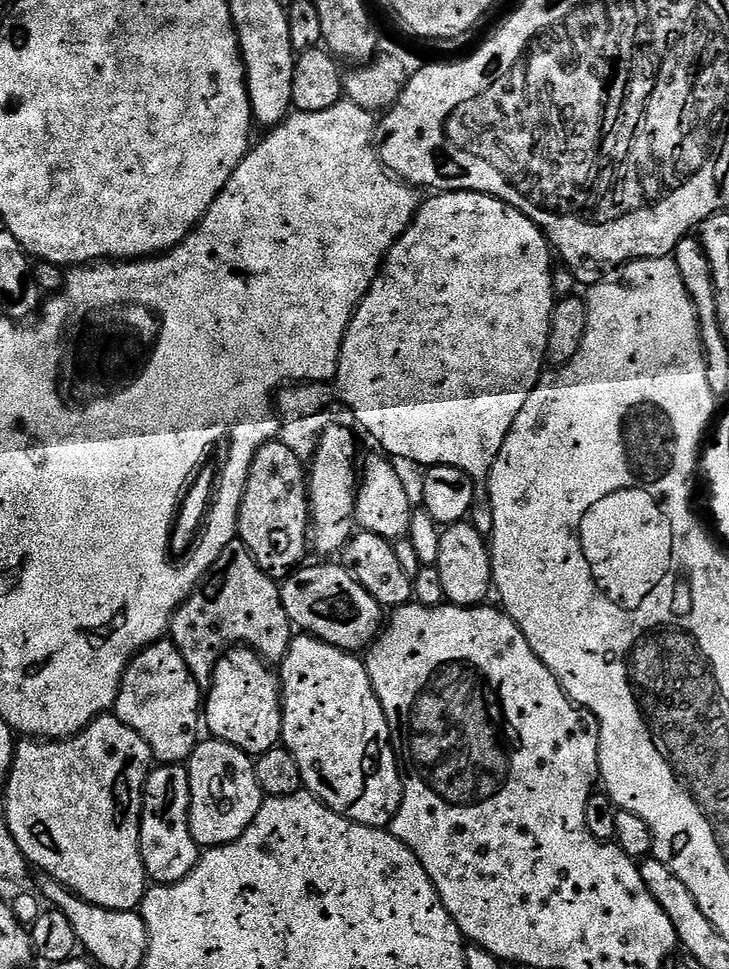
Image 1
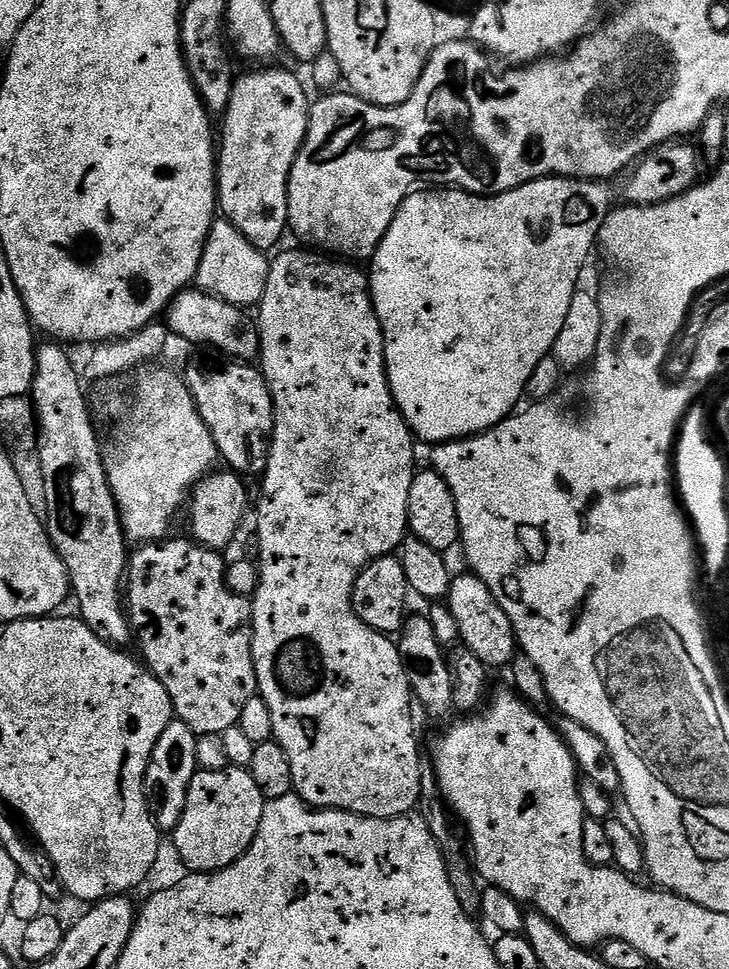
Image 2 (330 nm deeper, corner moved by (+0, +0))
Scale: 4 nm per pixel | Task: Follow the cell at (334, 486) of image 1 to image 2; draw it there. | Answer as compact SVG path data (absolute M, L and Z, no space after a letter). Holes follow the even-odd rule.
M303 250L304 252L284 252L277 260L273 259L268 266L268 277L266 278L266 294L262 294L258 311L260 311L260 318L258 317L258 327L260 332L260 353L258 357L258 367L264 373L264 381L268 384L268 389L272 395L272 405L276 411L276 425L274 426L274 434L272 435L272 449L270 450L270 458L268 465L262 477L264 485L260 488L260 505L256 508L256 536L260 539L260 560L258 559L258 567L260 569L260 581L256 587L255 596L251 597L252 601L252 657L254 658L254 670L256 671L256 686L258 695L266 702L266 706L270 706L270 718L274 718L274 739L276 743L282 746L282 750L286 750L286 758L290 758L290 774L292 775L292 787L295 795L299 796L305 804L317 810L335 810L338 812L357 812L359 816L373 816L374 818L394 818L395 816L407 816L417 807L419 802L420 790L420 760L422 751L420 751L420 744L416 741L416 728L412 725L412 708L414 709L414 697L412 695L412 687L406 678L406 666L400 657L400 650L395 639L389 638L385 633L375 632L370 630L370 626L366 626L366 622L362 622L362 618L358 618L358 614L354 614L354 606L352 605L352 591L354 590L354 582L358 578L358 574L362 574L364 567L371 562L383 556L393 555L403 544L406 533L409 531L408 526L408 499L410 498L410 486L412 485L412 478L417 471L416 465L416 448L412 431L408 428L408 423L402 418L402 414L397 410L396 403L392 397L392 391L388 385L388 376L384 373L384 335L382 334L382 326L376 317L376 311L372 305L372 292L368 288L368 281L365 273L359 272L359 267L353 266L348 262L341 262L336 258L329 258L324 254L317 254L312 250Z

